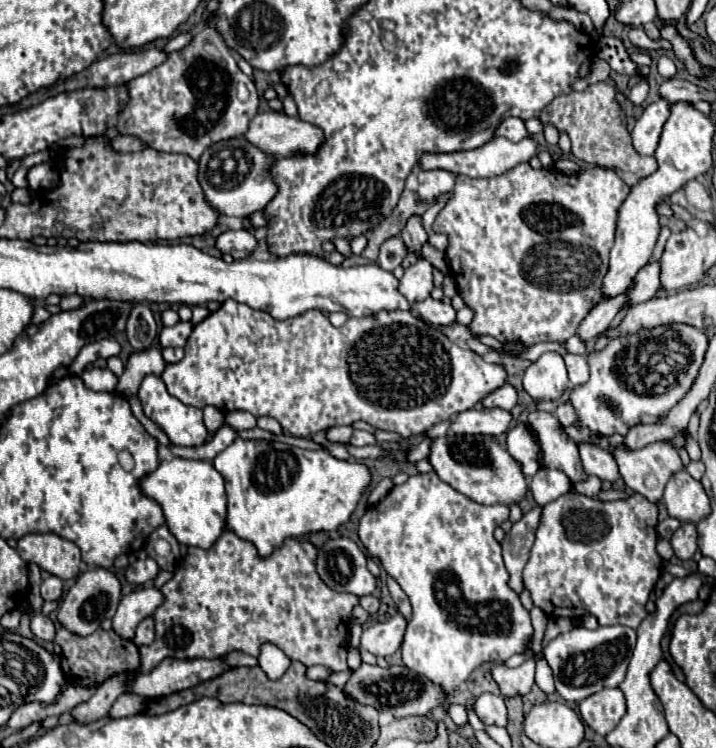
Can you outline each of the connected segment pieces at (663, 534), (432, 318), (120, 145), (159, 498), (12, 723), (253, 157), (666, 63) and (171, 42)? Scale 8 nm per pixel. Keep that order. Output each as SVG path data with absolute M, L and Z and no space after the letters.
M665 518L663 522L657 524L657 534L659 534L659 538L669 540L671 534L673 534L677 528L679 528L679 522L677 522L675 518Z
M425 298L423 302L413 302L411 308L417 310L417 314L435 326L447 326L455 322L455 310L449 304L443 304L433 298Z
M115 136L115 138L109 140L109 144L117 152L137 152L137 150L145 148L145 144L137 138L133 138L133 136Z
M179 457L159 462L159 466L139 482L141 492L161 506L169 532L181 544L199 548L211 548L225 528L227 496L223 484L223 476L209 462Z
M29 702L29 704L23 704L19 706L13 716L9 718L7 726L13 728L13 730L23 730L27 726L31 726L33 722L39 722L45 718L45 708L39 704L39 702Z
M249 142L243 144L241 150L243 150L245 158L251 162L251 168L249 168L247 176L243 178L243 182L237 182L237 184L233 184L233 186L227 186L227 182L209 182L209 180L207 180L207 162L209 162L209 158L211 158L211 148L205 150L203 156L199 158L199 184L201 184L201 188L203 188L205 200L207 200L219 214L223 214L223 216L243 218L243 216L249 216L249 214L253 214L253 212L257 212L257 210L263 210L263 208L267 206L267 202L269 202L269 200L275 196L275 192L277 192L277 184L273 182L273 178L271 178L271 174L269 174L269 168L271 168L271 164L273 164L275 158L269 156L269 154L265 154L265 152L261 152L259 148L251 146Z
M669 59L658 60L657 69L664 79L669 79L673 77L677 71L674 62Z
M185 32L185 34L179 34L179 36L175 36L175 38L169 38L165 44L163 44L163 52L175 52L175 50L181 50L187 42L191 40L191 34L189 32Z

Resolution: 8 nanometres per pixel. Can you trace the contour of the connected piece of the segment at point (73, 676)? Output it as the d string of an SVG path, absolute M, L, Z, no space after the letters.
M63 626L57 628L55 644L61 646L61 668L71 684L79 686L99 686L107 678L123 672L133 672L139 668L139 650L131 640L123 640L113 630L95 630L89 636L77 636Z

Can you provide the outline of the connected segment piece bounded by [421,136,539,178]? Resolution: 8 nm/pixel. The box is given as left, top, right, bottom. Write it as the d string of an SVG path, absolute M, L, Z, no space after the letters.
M527 136L525 140L521 140L519 144L509 142L507 138L493 138L491 142L487 142L481 148L475 150L467 150L467 152L453 152L453 154L423 154L421 156L421 168L423 170L449 170L453 174L463 174L469 178L489 178L489 176L501 176L509 170L513 170L513 166L519 166L523 162L529 162L535 154L537 154L537 140L533 136Z

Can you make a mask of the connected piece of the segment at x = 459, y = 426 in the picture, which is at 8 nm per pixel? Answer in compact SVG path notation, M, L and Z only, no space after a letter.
M485 408L485 410L465 410L451 420L451 434L487 434L499 436L507 432L511 422L511 414L501 408Z

